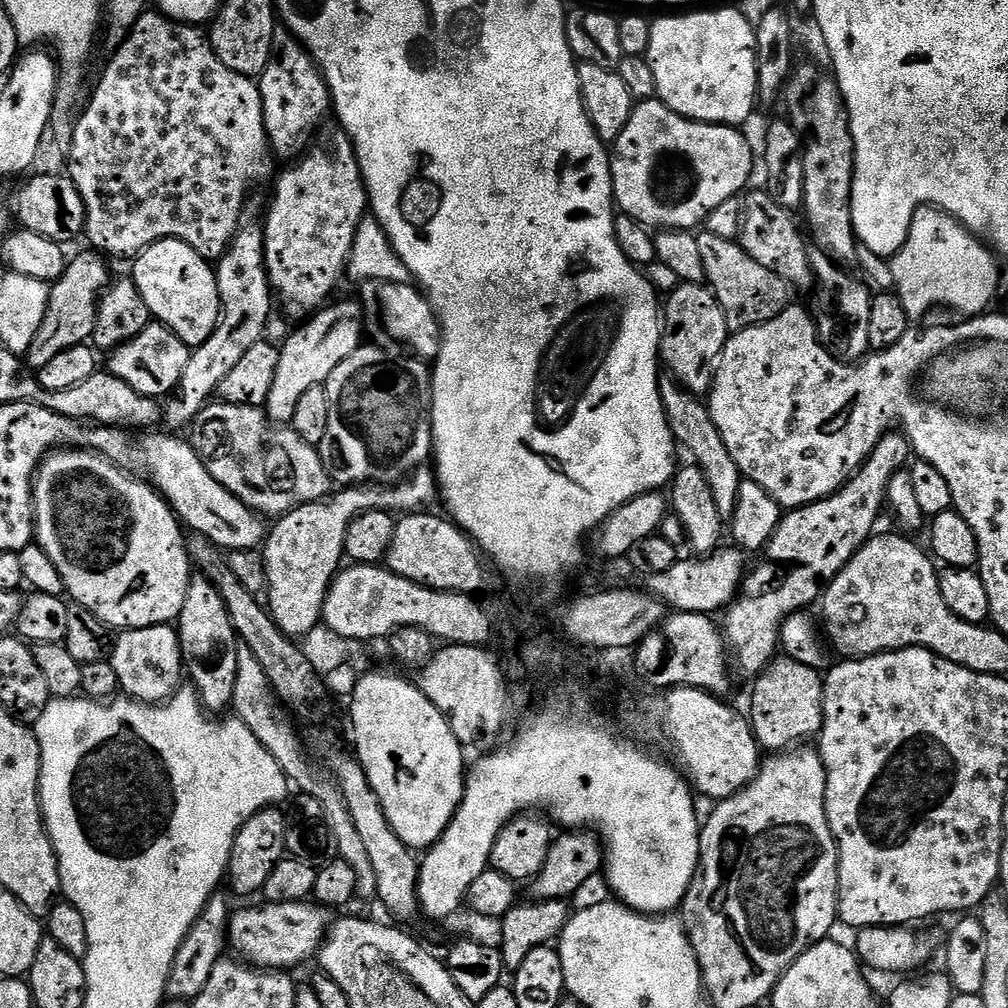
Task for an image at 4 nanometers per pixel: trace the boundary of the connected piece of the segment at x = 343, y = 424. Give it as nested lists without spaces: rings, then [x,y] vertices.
[[[361,346],[328,376],[330,426],[318,451],[337,485],[400,482],[433,455],[430,368],[423,359],[407,355]]]

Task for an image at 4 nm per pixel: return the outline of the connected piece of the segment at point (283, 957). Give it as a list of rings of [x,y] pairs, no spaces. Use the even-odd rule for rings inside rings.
[[[295,900],[281,904],[261,903],[261,908],[233,911],[228,921],[228,939],[237,957],[261,970],[292,970],[295,964],[317,955],[330,927],[327,907],[315,902]]]

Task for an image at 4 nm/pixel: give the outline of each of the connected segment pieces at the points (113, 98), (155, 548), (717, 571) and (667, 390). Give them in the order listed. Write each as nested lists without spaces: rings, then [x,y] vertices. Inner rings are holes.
[[[145,10],[140,15],[138,22],[129,32],[120,47],[111,53],[108,65],[84,108],[84,113],[79,113],[75,121],[68,148],[68,168],[66,175],[72,179],[78,194],[82,194],[84,203],[84,232],[95,251],[105,257],[129,256],[135,258],[141,252],[145,252],[151,244],[157,244],[160,240],[181,240],[186,242],[203,260],[215,262],[224,255],[231,244],[236,231],[240,229],[240,222],[244,219],[248,200],[248,191],[255,180],[271,181],[272,160],[274,153],[268,143],[268,135],[264,129],[264,111],[262,110],[262,98],[260,97],[259,83],[251,76],[243,76],[230,66],[222,66],[218,54],[214,54],[212,41],[206,35],[203,27],[195,24],[182,24],[179,20],[172,20],[159,10]]]
[[[61,446],[40,461],[32,482],[35,543],[40,544],[42,550],[50,554],[50,562],[58,566],[65,593],[75,603],[86,606],[90,614],[98,614],[113,630],[179,621],[188,583],[194,575],[186,536],[180,533],[182,525],[176,513],[151,483],[135,478],[140,479],[98,452],[83,446]]]
[[[721,546],[715,552],[701,555],[696,560],[677,559],[670,570],[662,570],[662,574],[647,577],[646,588],[653,596],[657,596],[665,606],[676,612],[703,612],[716,614],[727,609],[737,599],[746,580],[744,572],[745,553],[735,546]]]
[[[672,378],[661,379],[660,397],[673,440],[683,451],[685,448],[692,455],[691,463],[700,468],[702,474],[706,474],[706,482],[710,482],[710,494],[714,494],[714,506],[718,506],[718,514],[725,522],[731,521],[742,477],[734,458],[730,458],[730,450],[726,450],[726,442],[722,442],[722,434],[718,434],[718,426],[714,426],[712,411],[701,397],[687,392]]]

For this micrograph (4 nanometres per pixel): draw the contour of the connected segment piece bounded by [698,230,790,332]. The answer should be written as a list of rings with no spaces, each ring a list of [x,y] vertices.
[[[704,230],[698,235],[698,251],[702,254],[707,287],[712,289],[716,301],[722,306],[732,332],[770,322],[790,307],[790,285],[778,278],[778,274],[766,270],[766,266],[758,266],[736,240],[718,238],[718,234]]]

